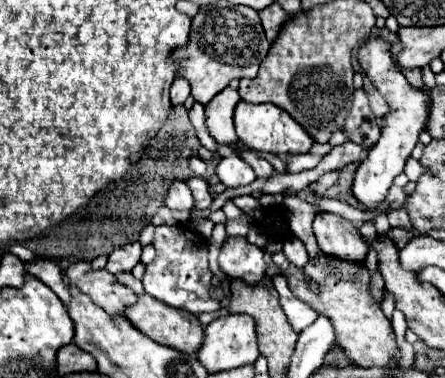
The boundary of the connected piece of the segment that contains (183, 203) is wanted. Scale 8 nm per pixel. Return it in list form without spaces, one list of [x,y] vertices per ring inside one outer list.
[[[175,181],[169,187],[169,195],[165,199],[165,205],[169,209],[177,209],[177,211],[191,211],[193,209],[193,197],[189,193],[189,187],[183,181]]]

